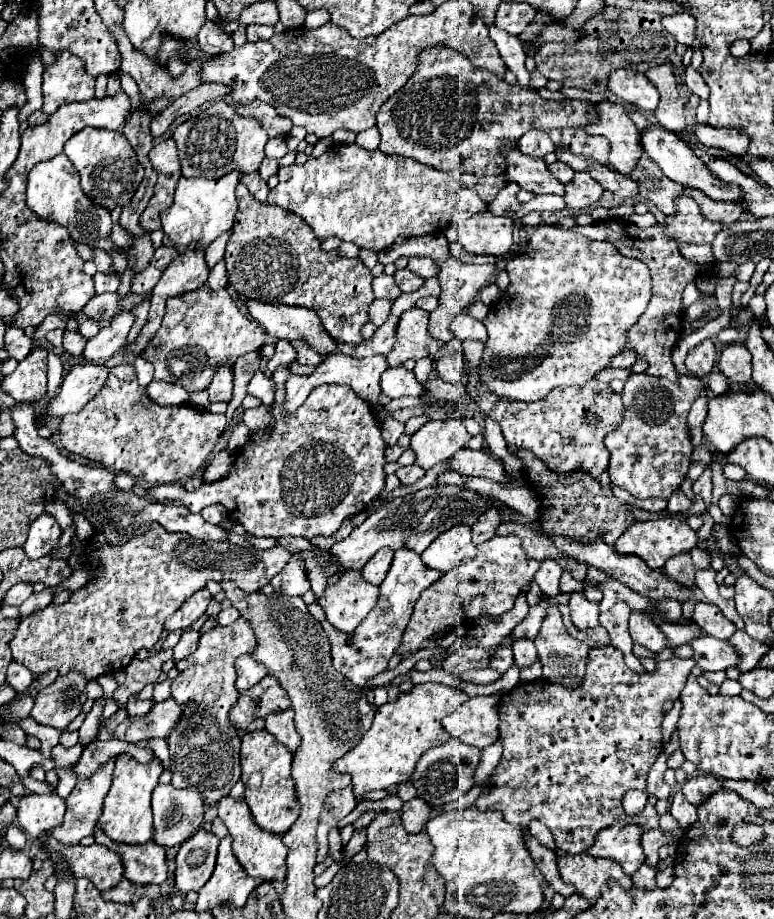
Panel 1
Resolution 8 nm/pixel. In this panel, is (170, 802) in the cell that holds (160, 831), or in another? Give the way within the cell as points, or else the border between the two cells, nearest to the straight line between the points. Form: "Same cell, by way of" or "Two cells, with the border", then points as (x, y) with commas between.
Same cell, by way of (159, 816)

